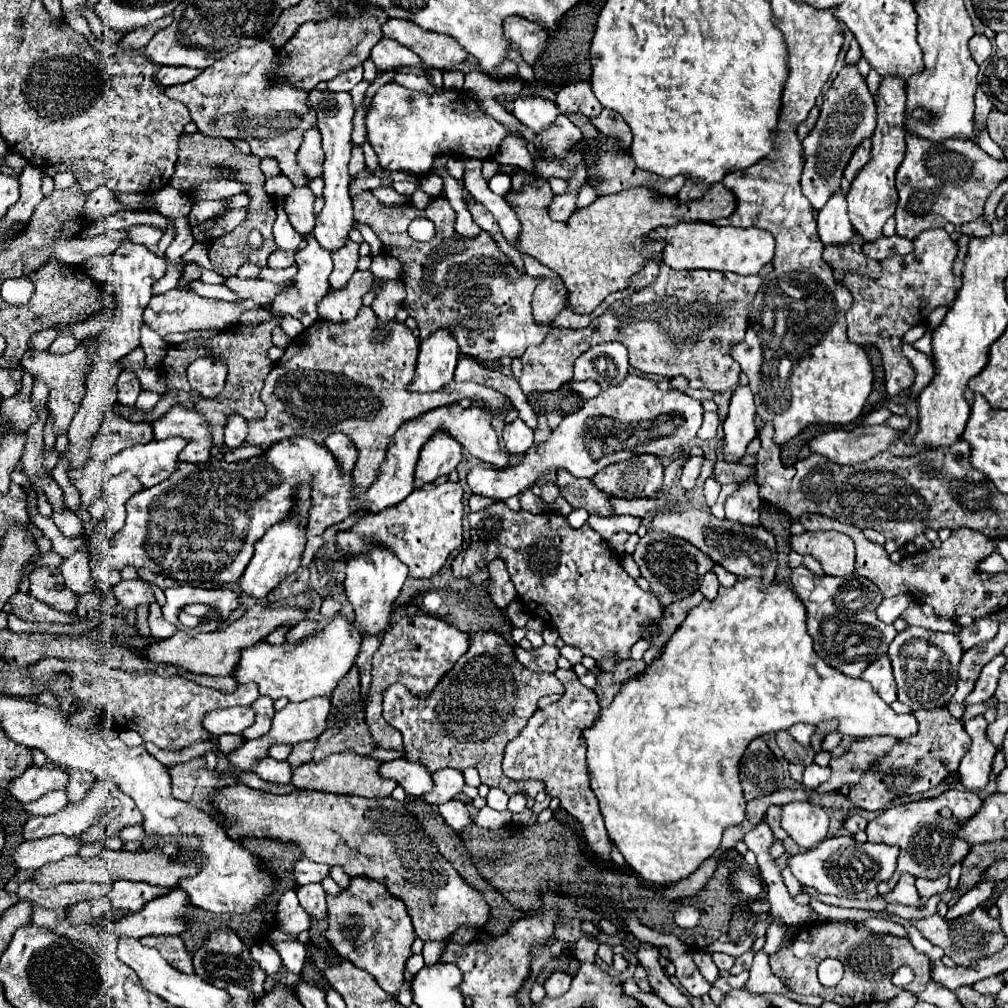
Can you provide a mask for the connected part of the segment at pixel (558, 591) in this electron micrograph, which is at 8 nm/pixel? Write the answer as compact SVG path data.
M497 501L477 513L471 513L469 523L471 523L471 545L455 557L451 565L453 573L457 577L471 575L485 567L489 559L501 555L501 559L505 559L509 575L513 577L515 589L525 609L533 617L539 617L547 625L553 625L567 645L581 649L583 655L589 655L595 661L609 653L627 659L627 651L631 649L631 645L641 639L641 625L647 621L657 621L663 615L659 599L653 593L643 591L635 583L635 579L625 573L625 569L619 565L617 553L601 539L601 535L595 529L591 529L589 523L585 523L579 529L573 529L569 521L559 513L553 511L543 511L537 515L527 511L515 513L503 501Z

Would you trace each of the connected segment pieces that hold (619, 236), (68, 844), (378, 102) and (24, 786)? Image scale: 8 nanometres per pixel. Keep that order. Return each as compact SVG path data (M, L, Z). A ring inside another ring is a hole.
M529 179L517 195L507 195L505 199L515 209L523 225L519 235L521 251L539 259L565 281L569 303L577 313L591 313L609 293L625 289L629 279L641 269L643 261L663 251L665 241L649 239L649 233L659 225L673 225L679 219L717 221L731 217L737 209L733 191L723 183L713 185L701 199L687 203L677 197L651 191L649 187L635 187L615 195L597 197L589 207L573 211L569 221L557 223L549 217L553 197L555 195L547 181Z
M63 835L25 841L11 853L11 863L15 863L17 867L43 867L69 855L77 855L79 847L81 847L79 837Z
M385 83L375 97L371 99L371 107L367 113L367 137L373 145L381 167L391 171L405 171L417 177L423 177L431 171L433 159L437 155L455 155L455 157L471 157L471 159L489 159L497 153L501 139L505 137L505 127L501 127L495 119L485 115L475 99L465 95L463 91L443 91L443 93L421 93L411 91L399 83Z
M31 765L21 777L13 779L7 789L17 801L31 803L51 789L65 789L67 781L67 773L55 765Z

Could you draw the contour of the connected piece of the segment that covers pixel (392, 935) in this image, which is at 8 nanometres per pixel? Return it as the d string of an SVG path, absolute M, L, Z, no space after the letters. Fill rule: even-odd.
M351 877L347 889L341 889L337 895L327 893L327 923L325 935L339 955L369 971L389 995L397 995L415 935L405 903L391 895L379 881Z

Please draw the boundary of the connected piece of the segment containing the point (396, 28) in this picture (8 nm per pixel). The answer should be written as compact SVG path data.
M387 19L387 23L381 25L381 31L383 37L399 41L417 53L425 65L437 67L441 71L457 69L457 65L467 59L467 51L453 37L425 31L413 21Z

